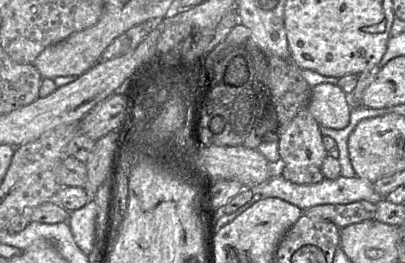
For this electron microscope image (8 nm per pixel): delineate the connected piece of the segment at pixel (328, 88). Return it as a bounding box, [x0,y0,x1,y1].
[308,83,351,130]

